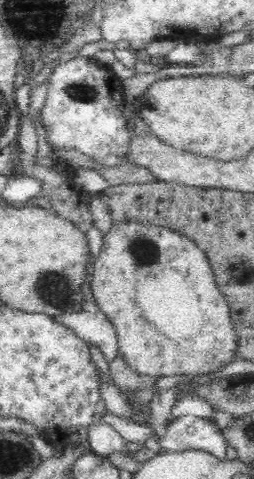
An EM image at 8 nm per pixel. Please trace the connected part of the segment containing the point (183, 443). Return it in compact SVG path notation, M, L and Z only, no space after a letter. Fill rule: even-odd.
M183 415L171 419L165 431L157 439L162 451L189 451L196 449L210 453L221 461L226 461L228 443L223 434L219 433L215 423L209 423L199 417Z

